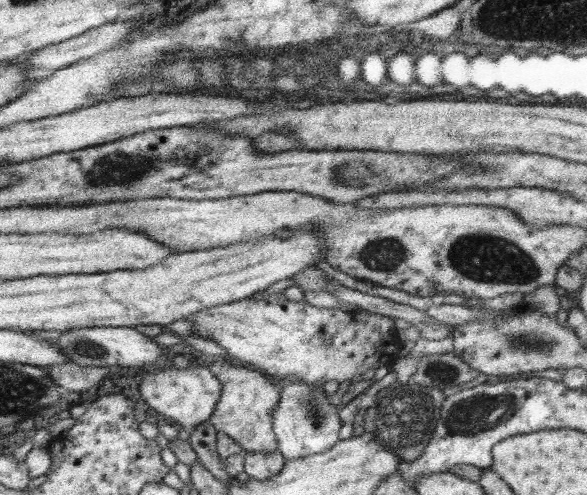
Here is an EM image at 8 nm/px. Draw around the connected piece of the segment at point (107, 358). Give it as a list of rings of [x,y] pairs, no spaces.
[[[87,327],[71,329],[67,332],[38,330],[28,333],[32,337],[41,337],[55,343],[64,352],[71,363],[82,367],[136,367],[136,365],[152,365],[164,354],[168,354],[166,347],[158,346],[153,337],[138,332],[129,327]]]

